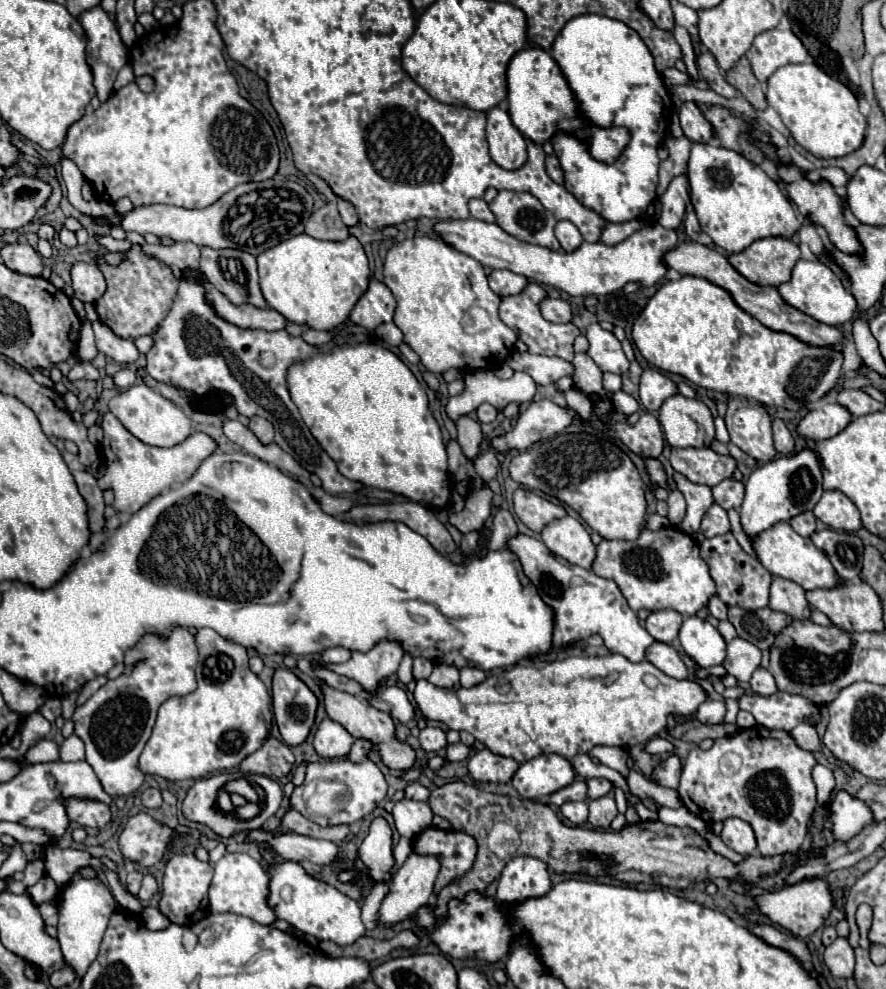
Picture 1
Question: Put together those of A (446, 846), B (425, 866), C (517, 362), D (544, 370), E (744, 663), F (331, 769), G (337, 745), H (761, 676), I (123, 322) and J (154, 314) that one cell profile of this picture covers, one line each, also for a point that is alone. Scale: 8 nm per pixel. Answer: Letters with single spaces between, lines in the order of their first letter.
A
B
C D
E
F
G
H
I J

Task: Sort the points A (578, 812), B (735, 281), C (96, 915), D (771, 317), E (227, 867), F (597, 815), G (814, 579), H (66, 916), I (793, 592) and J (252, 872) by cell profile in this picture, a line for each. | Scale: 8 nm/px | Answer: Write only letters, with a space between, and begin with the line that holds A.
A
B D
C H
E J
F
G
I

